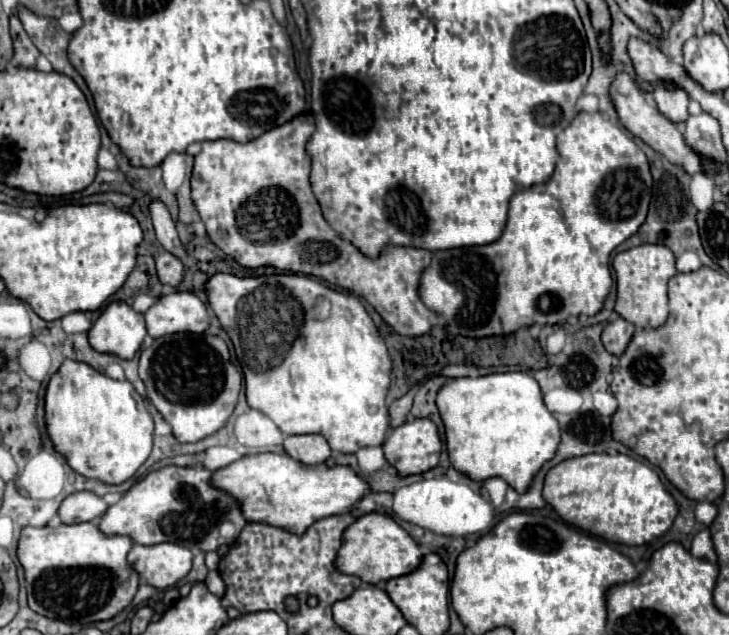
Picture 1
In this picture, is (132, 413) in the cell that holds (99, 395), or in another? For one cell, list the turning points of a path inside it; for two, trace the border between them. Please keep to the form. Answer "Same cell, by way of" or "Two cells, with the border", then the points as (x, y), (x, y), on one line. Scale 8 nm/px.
Same cell, by way of (113, 419)

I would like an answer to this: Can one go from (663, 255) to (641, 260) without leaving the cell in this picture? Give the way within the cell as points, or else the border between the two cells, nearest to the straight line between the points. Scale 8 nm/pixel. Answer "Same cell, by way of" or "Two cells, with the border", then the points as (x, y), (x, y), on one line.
Same cell, by way of (649, 248)

